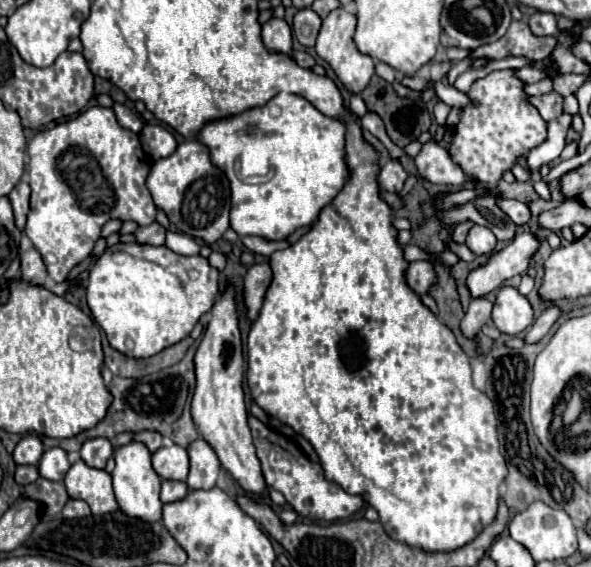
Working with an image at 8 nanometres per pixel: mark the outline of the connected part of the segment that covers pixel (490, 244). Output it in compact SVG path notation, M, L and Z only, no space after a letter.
M475 225L469 235L467 235L467 241L465 245L475 253L475 255L491 255L495 245L497 245L497 239L495 235L487 229L487 227L481 227L481 225Z

